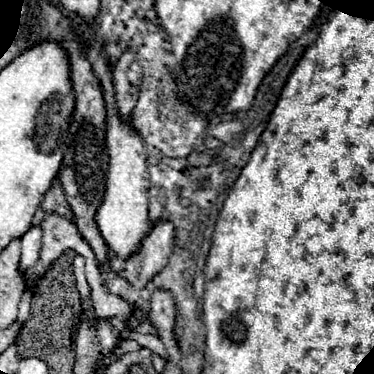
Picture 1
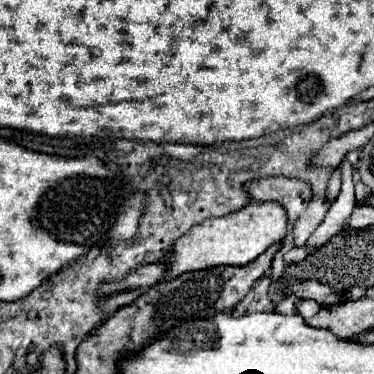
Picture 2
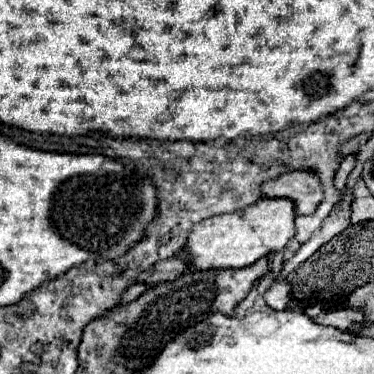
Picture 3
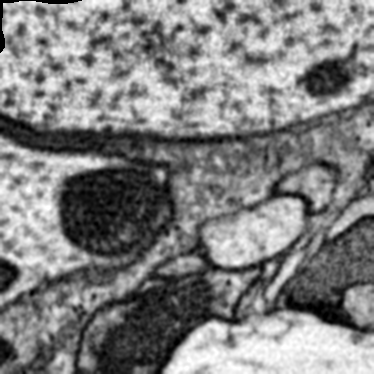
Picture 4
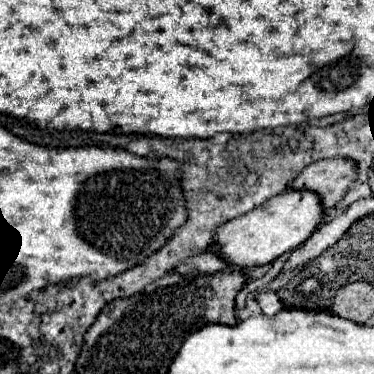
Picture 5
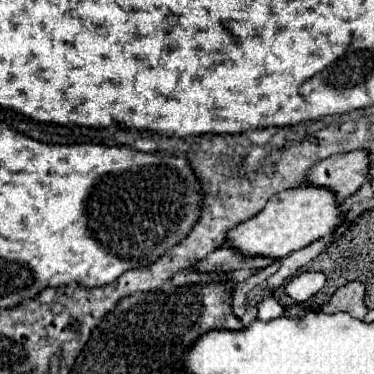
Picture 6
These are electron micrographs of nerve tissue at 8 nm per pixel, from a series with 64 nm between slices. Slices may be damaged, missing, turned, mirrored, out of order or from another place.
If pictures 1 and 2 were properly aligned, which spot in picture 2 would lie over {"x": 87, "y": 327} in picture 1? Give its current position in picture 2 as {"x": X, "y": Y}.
{"x": 355, "y": 225}

